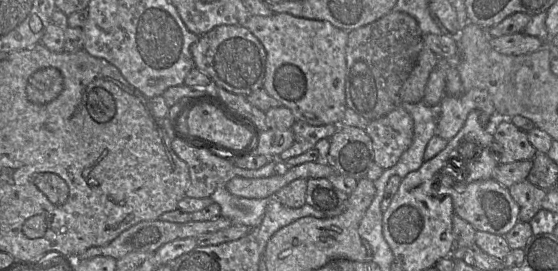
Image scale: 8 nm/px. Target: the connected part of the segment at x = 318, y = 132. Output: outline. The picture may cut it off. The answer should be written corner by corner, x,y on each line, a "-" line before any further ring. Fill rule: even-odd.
296,120
291,129
294,133
293,145
284,150
280,157
287,161
292,157
299,156
312,148
315,148
317,142
323,138
330,138
338,130
339,125
310,125
306,122

